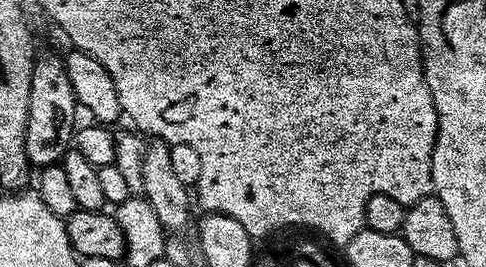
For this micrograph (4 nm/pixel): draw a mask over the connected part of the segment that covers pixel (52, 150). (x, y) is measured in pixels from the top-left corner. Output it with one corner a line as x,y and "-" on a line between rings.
47,54
36,57
33,68
33,88
29,92
29,116
25,124
25,152
29,156
32,167
42,168
62,163
67,151
72,149
77,121
75,122
77,103
73,96
73,87
69,85
69,72
65,70
63,58

